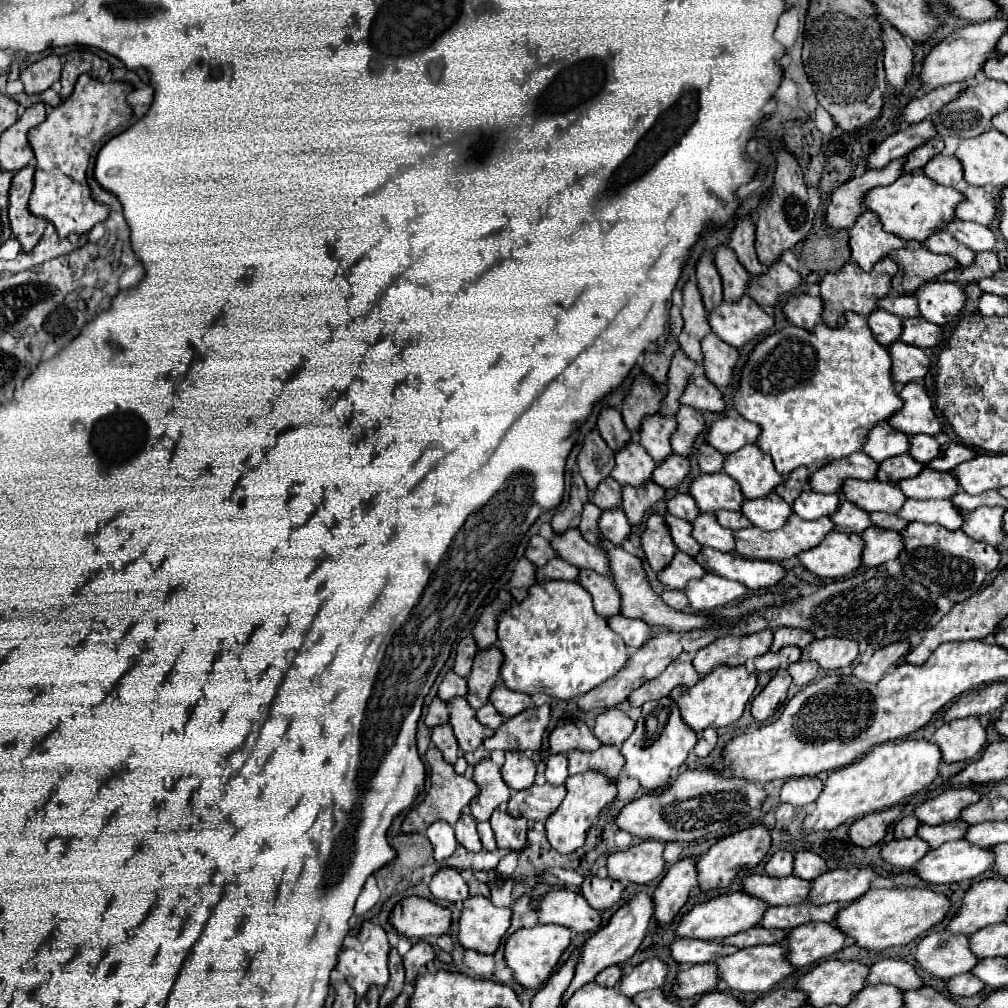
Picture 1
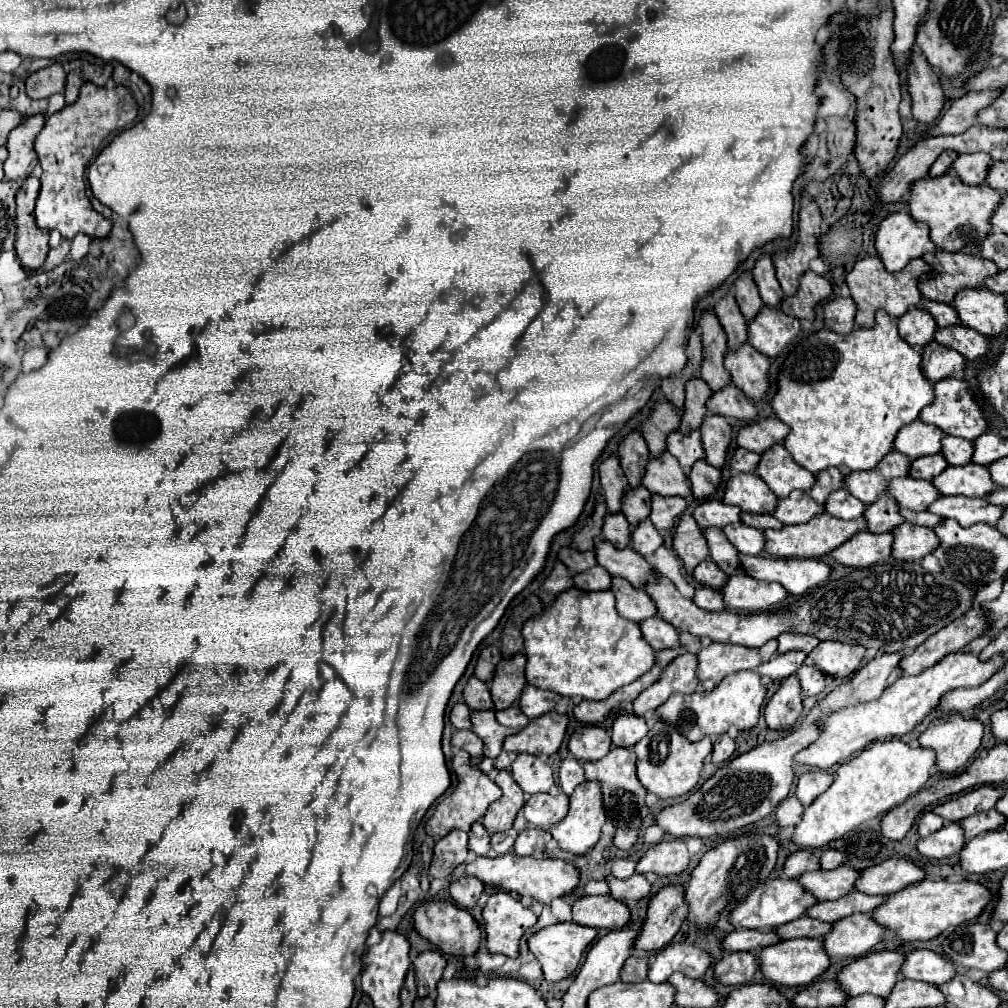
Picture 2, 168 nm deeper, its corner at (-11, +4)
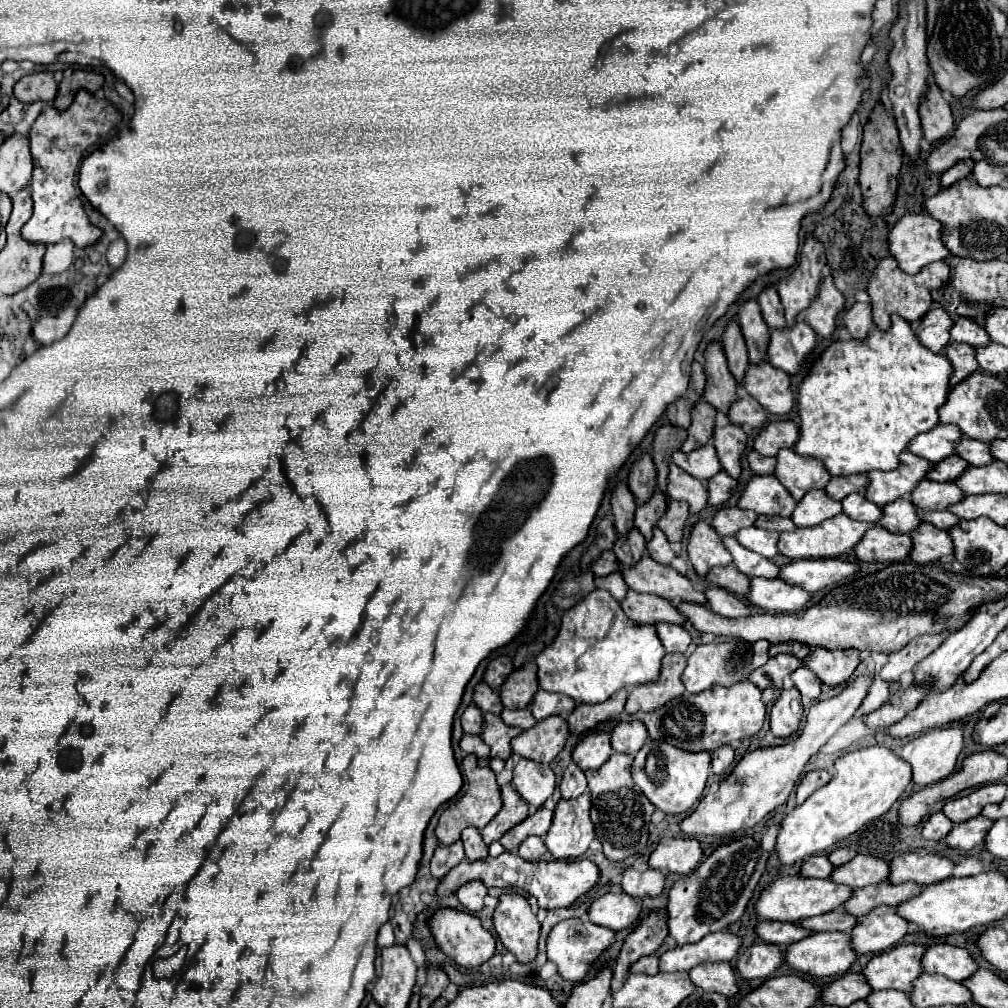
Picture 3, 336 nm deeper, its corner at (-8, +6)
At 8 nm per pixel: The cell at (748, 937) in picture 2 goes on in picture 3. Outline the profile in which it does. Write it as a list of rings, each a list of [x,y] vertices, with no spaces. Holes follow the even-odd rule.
[[[765,920],[765,922],[757,924],[757,936],[763,942],[777,944],[781,948],[787,948],[787,946],[807,938],[809,934],[813,934],[813,930],[807,930],[807,928],[803,928],[801,924],[795,924],[795,922],[771,922],[771,920]]]

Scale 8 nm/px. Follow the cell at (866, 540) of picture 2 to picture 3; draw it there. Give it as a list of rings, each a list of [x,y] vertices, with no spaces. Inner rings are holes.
[[[875,524],[861,546],[857,546],[855,554],[865,562],[901,562],[909,556],[913,548],[913,540],[907,534],[893,534],[883,526]]]

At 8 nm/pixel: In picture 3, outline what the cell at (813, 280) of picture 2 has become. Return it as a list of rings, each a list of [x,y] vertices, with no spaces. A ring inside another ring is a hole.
[[[823,278],[821,282],[821,292],[817,294],[817,302],[809,306],[809,310],[801,312],[797,316],[797,322],[805,322],[813,326],[813,330],[821,338],[831,338],[835,326],[837,326],[837,316],[845,308],[845,296],[835,288],[833,278]]]

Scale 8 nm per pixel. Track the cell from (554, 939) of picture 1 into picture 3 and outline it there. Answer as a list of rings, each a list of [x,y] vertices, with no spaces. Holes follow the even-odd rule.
[[[571,918],[571,920],[563,920],[559,922],[547,938],[547,958],[551,962],[555,962],[559,966],[559,974],[565,980],[571,982],[583,982],[583,978],[589,974],[591,966],[597,962],[597,958],[611,948],[615,942],[615,932],[605,928],[605,926],[597,926],[593,922],[589,922],[587,918]]]

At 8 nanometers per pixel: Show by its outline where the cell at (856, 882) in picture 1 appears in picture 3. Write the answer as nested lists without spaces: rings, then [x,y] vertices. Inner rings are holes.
[[[903,854],[893,862],[893,874],[889,882],[919,882],[921,886],[937,884],[953,876],[955,864],[949,858],[937,854]]]

